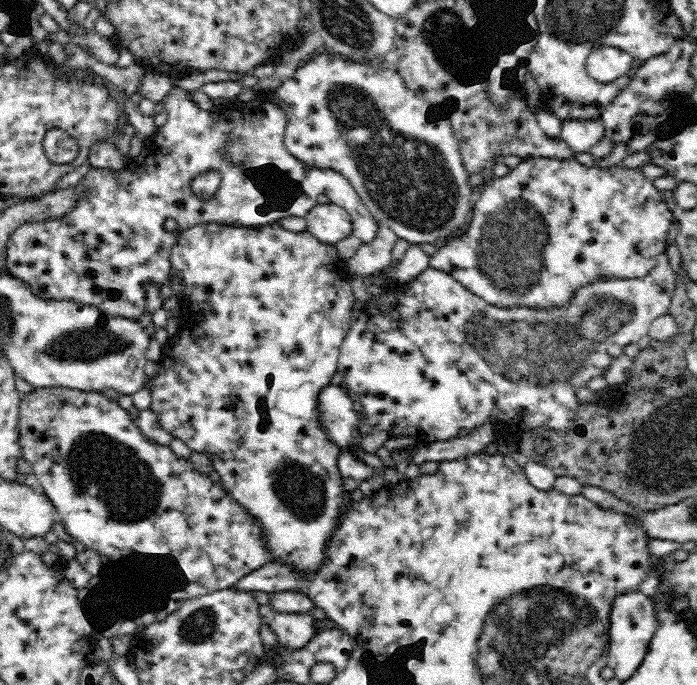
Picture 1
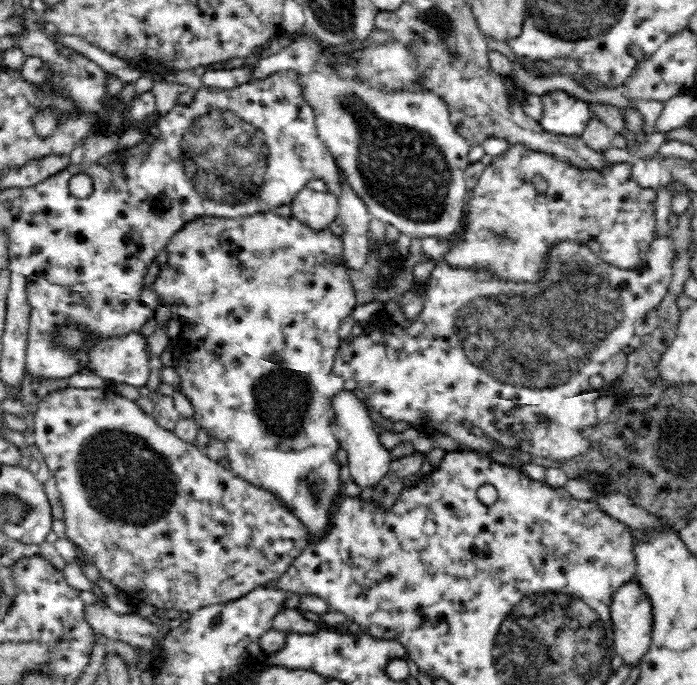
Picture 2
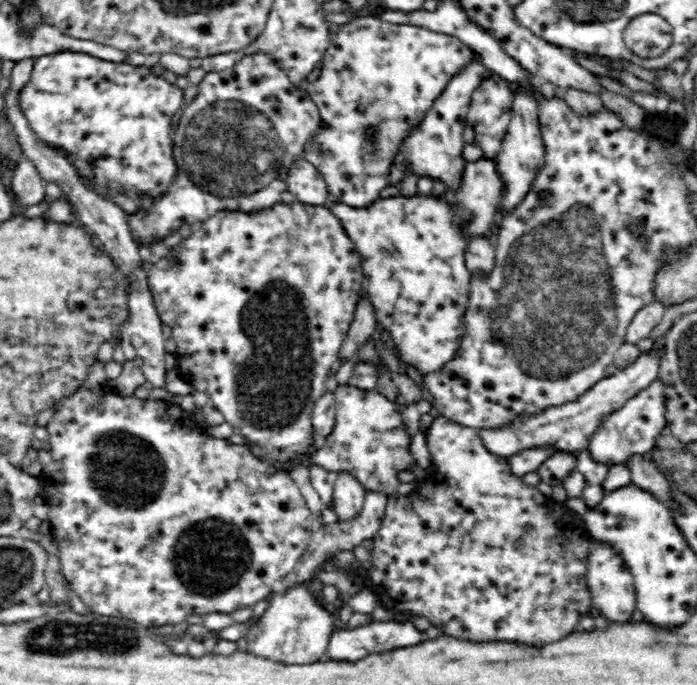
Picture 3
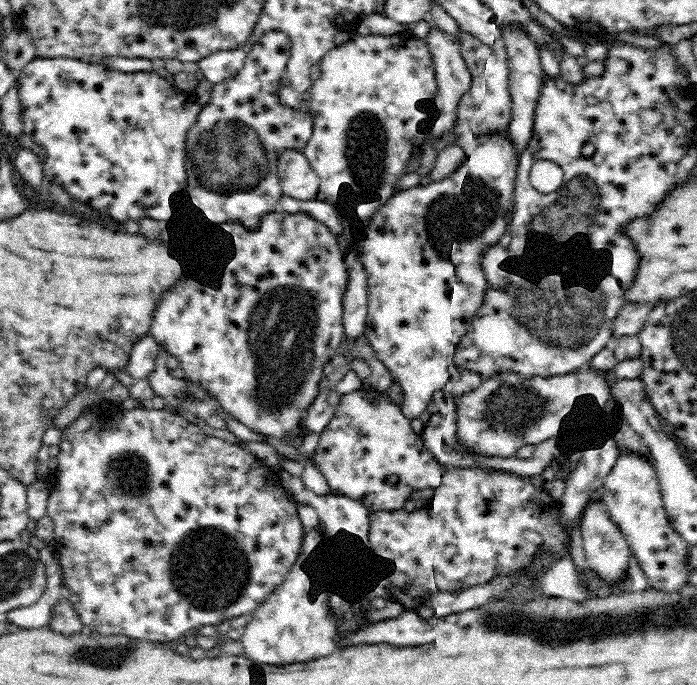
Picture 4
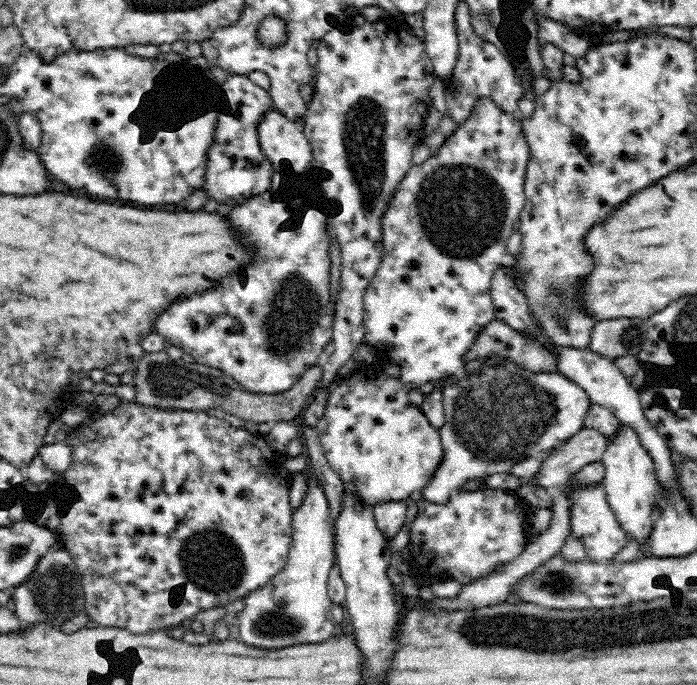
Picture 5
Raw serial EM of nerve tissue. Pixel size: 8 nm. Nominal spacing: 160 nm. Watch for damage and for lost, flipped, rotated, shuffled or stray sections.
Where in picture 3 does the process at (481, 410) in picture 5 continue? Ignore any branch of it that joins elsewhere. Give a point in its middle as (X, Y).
(568, 428)

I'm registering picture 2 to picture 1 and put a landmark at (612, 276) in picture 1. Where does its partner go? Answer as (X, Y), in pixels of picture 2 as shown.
(603, 274)

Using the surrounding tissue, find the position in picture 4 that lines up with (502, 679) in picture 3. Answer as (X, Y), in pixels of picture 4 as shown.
(503, 667)

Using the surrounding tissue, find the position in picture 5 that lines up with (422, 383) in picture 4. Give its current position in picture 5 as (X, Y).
(423, 371)

